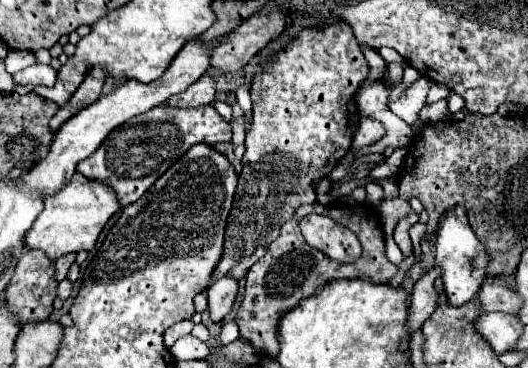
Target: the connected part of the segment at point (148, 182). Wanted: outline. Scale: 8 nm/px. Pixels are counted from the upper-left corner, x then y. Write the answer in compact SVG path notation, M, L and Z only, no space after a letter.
M163 104L117 126L89 158L79 162L77 170L91 180L107 180L115 188L121 206L129 206L141 198L173 162L199 142L209 146L231 142L231 124L225 122L211 104L199 108L171 108Z

